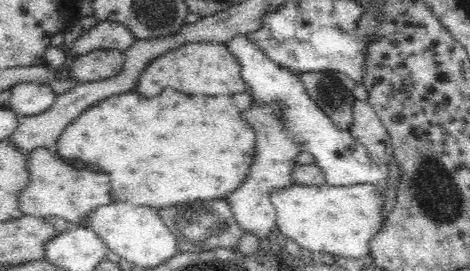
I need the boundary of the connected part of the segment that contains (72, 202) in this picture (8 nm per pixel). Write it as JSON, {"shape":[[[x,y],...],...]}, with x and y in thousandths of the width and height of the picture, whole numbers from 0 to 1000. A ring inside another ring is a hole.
{"shape":[[[83,542],[62,565],[64,675],[40,720],[49,797],[121,801],[177,830],[200,793],[202,771],[236,749],[236,683],[228,638],[198,638],[185,624],[160,624],[132,583],[113,576],[109,550]]]}

